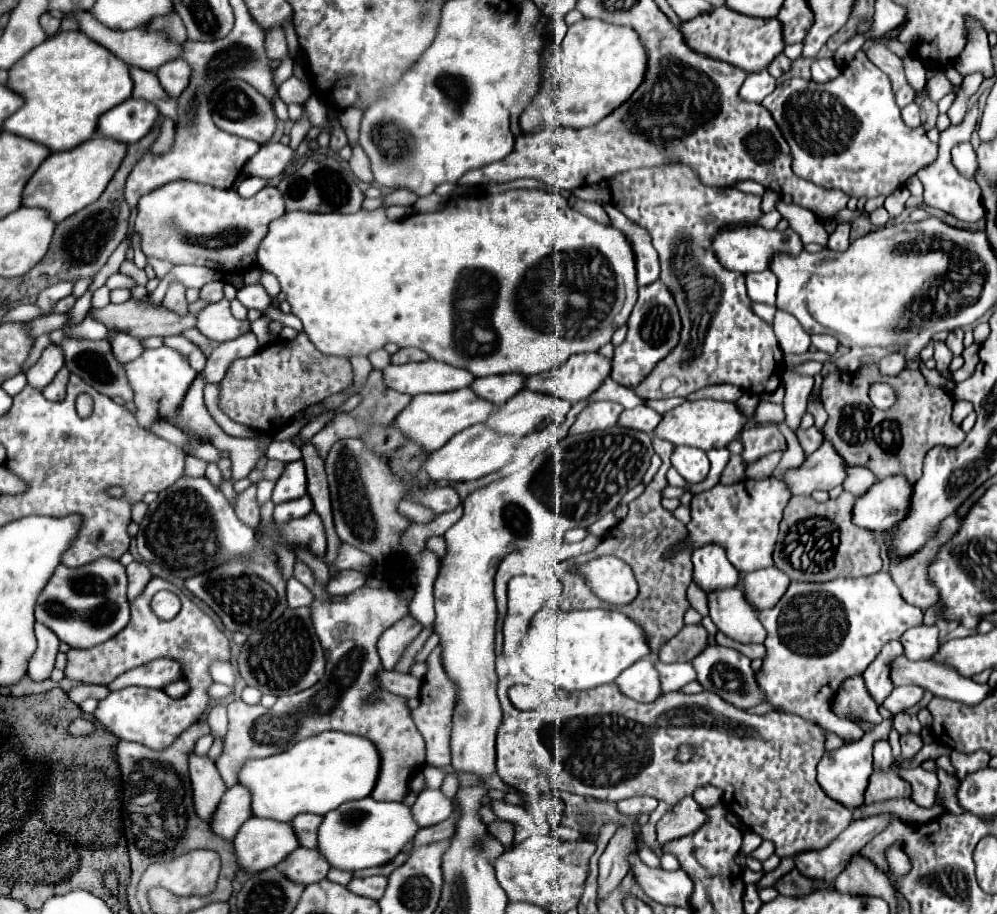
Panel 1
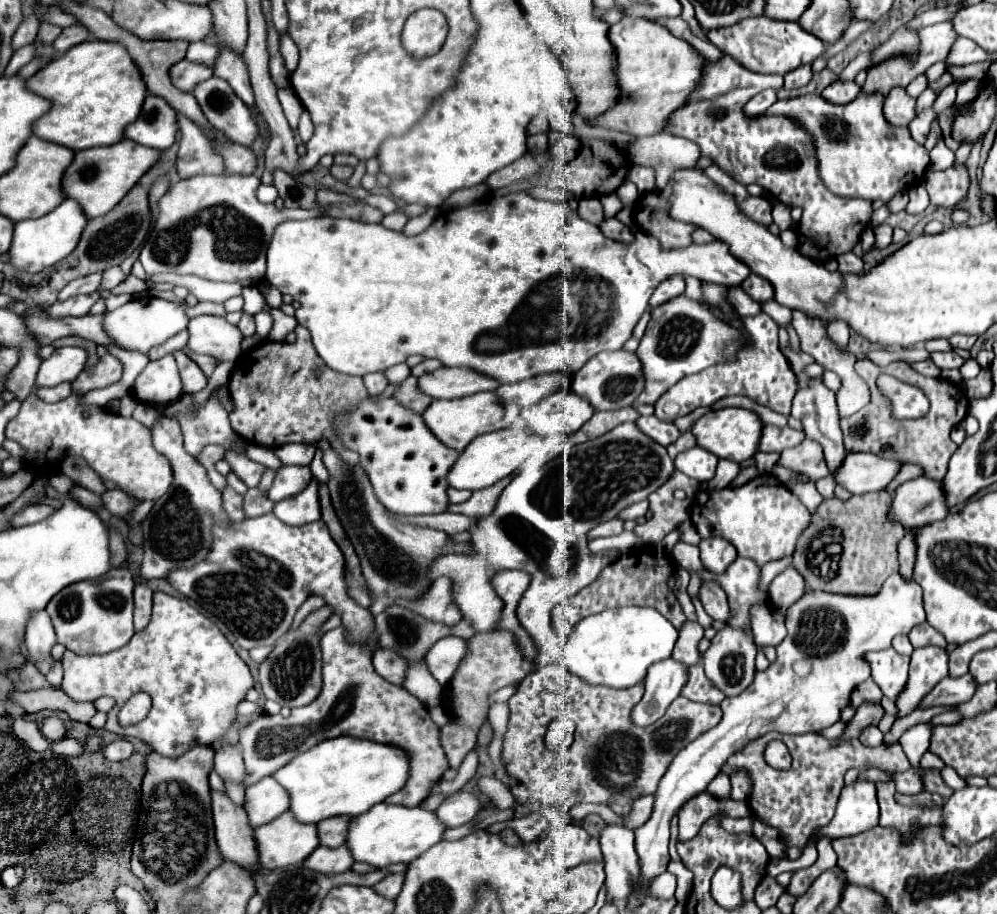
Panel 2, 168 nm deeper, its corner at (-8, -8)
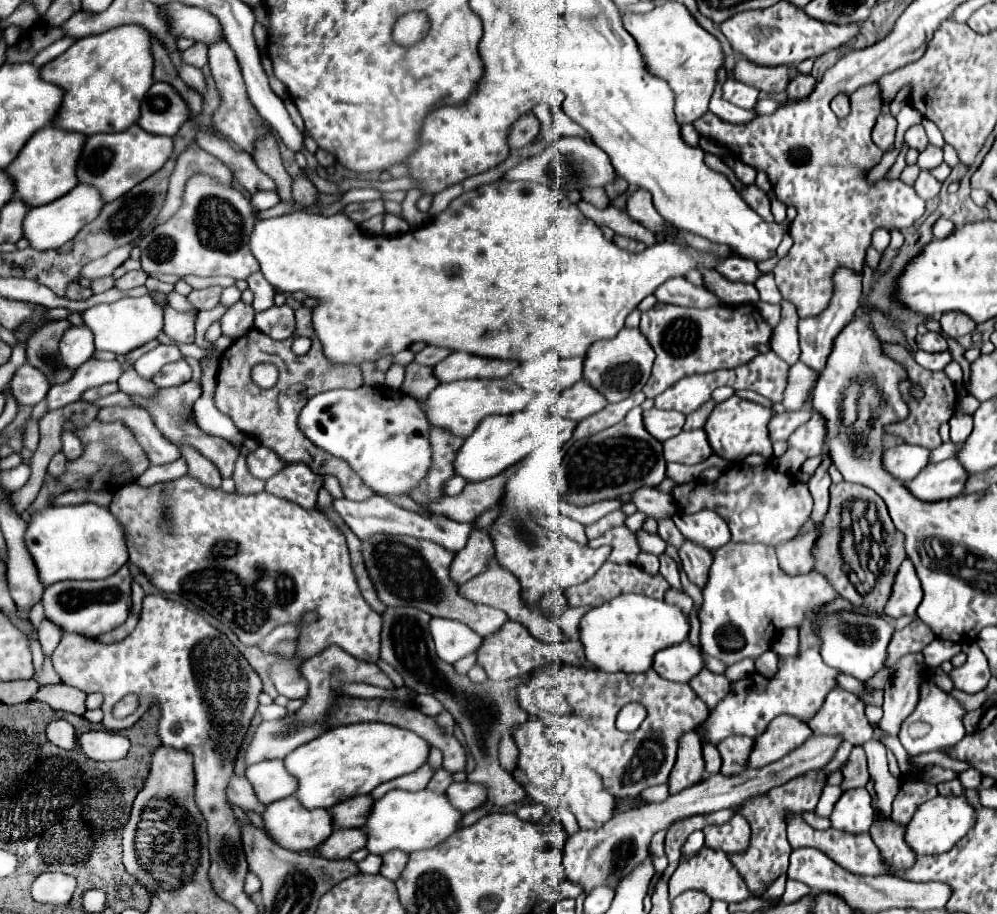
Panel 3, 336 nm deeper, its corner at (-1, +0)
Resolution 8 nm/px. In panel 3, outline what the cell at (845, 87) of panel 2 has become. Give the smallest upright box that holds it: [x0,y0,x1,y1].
[831,94,849,118]

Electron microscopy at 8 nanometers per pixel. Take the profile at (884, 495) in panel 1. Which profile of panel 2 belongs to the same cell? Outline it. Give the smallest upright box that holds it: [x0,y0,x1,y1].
[888,478,948,530]

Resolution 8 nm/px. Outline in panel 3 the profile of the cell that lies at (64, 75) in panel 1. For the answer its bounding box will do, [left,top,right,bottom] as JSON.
[41,26,155,136]

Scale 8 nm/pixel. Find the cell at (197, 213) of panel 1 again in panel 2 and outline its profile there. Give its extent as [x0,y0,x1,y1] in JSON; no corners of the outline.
[140,176,320,286]

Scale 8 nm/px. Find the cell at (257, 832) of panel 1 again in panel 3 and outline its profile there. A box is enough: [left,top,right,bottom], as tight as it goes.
[263,796,333,852]

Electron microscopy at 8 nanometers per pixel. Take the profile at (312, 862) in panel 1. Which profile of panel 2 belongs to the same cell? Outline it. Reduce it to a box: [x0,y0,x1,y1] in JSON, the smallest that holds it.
[302,846,354,874]

